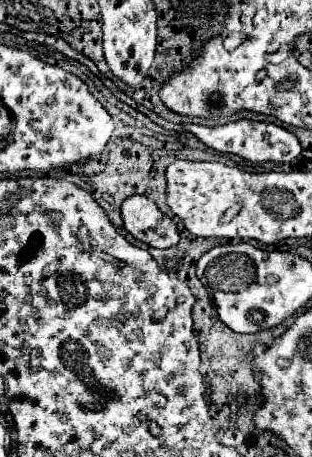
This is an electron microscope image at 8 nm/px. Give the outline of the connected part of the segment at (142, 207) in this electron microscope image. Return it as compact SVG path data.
M131 196L121 206L125 230L153 248L171 248L179 244L179 232L175 222L163 214L147 196Z

